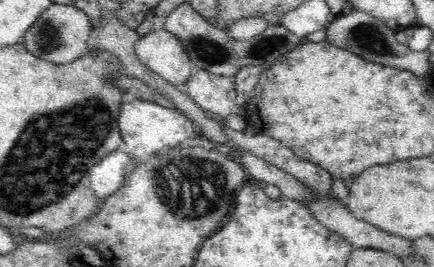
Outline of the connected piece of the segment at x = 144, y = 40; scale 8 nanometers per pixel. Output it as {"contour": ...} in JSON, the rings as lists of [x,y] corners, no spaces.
{"contour":[[[159,24],[137,40],[135,53],[141,63],[165,81],[182,87],[189,81],[195,68],[179,39]]]}

